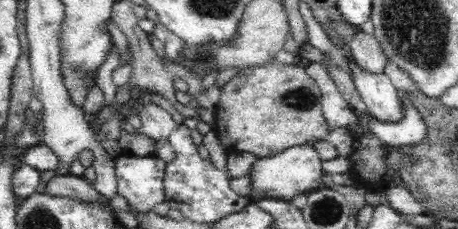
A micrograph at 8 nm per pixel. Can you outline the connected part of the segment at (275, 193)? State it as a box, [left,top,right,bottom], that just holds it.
[247,146,324,203]

